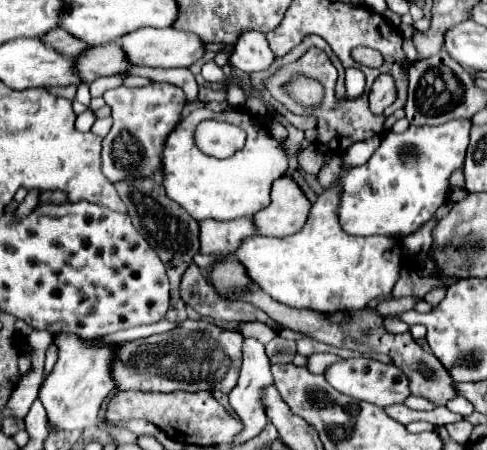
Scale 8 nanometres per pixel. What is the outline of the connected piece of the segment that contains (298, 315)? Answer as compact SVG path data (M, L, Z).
M253 288L249 290L249 294L243 298L243 302L251 302L259 308L263 308L273 320L277 320L279 324L283 324L285 328L293 328L293 330L301 330L305 334L309 334L311 338L315 340L321 340L329 346L335 346L335 348L347 348L347 350L357 350L357 352L381 352L381 354L387 354L393 364L397 368L401 368L409 380L411 380L411 392L415 396L425 396L429 398L431 402L435 402L437 406L445 406L449 400L457 398L459 394L455 392L455 380L451 380L451 374L447 372L447 368L443 368L443 364L433 356L433 352L427 352L423 350L413 338L411 334L391 334L383 328L383 318L371 310L371 308L365 308L365 310L352 311L348 310L351 314L351 322L341 324L329 324L321 312L315 310L295 310L291 306L283 306L275 300L271 300L261 288Z

